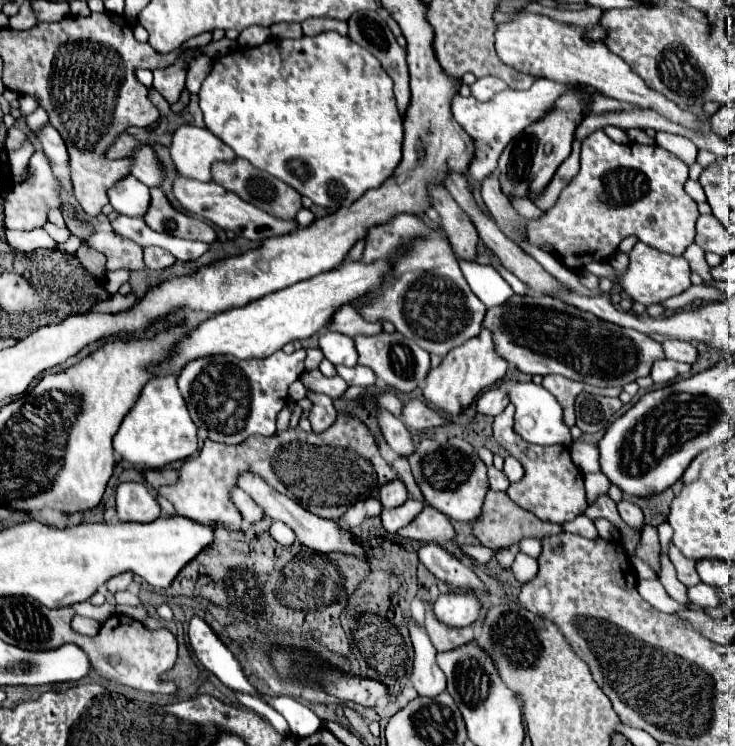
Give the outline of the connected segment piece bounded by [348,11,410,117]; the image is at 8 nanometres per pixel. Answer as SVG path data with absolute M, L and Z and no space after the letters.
M360 11L358 15L352 15L348 19L348 37L354 39L358 45L366 47L386 69L386 73L394 81L394 97L396 97L396 107L400 115L404 117L408 105L410 105L410 87L408 87L408 65L406 65L406 51L396 43L396 37L388 29L386 21L376 13L376 11Z

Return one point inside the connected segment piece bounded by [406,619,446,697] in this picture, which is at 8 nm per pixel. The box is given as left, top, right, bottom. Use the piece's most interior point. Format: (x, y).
(427, 678)

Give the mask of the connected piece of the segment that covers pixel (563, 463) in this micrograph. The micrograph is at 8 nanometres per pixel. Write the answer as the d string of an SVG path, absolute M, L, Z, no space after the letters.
M508 405L494 419L494 437L496 441L516 457L526 469L521 480L512 483L508 489L508 497L520 505L522 509L534 513L538 519L548 523L566 523L584 513L588 507L583 474L570 459L570 451L566 445L532 445L518 437L514 431L514 407Z

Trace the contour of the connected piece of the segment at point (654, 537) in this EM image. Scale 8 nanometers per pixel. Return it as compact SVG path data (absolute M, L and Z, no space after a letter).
M646 525L644 531L642 531L642 543L636 547L634 555L636 555L638 559L642 559L644 563L648 563L648 565L656 571L656 575L660 573L660 553L658 553L658 551L660 551L658 533L656 533L654 527Z

